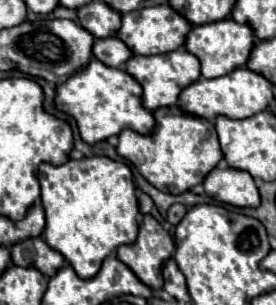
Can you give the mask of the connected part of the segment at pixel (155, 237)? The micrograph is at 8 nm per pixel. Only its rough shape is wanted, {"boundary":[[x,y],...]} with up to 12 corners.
{"boundary":[[144,214],[136,242],[118,258],[150,288],[162,288],[162,266],[174,240]]}

